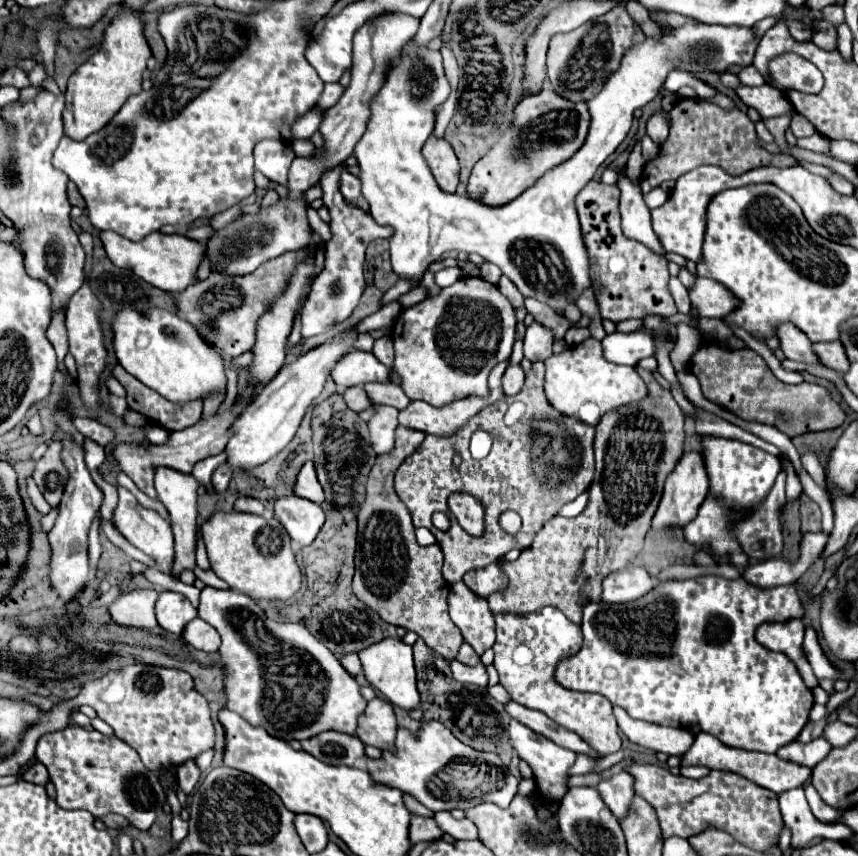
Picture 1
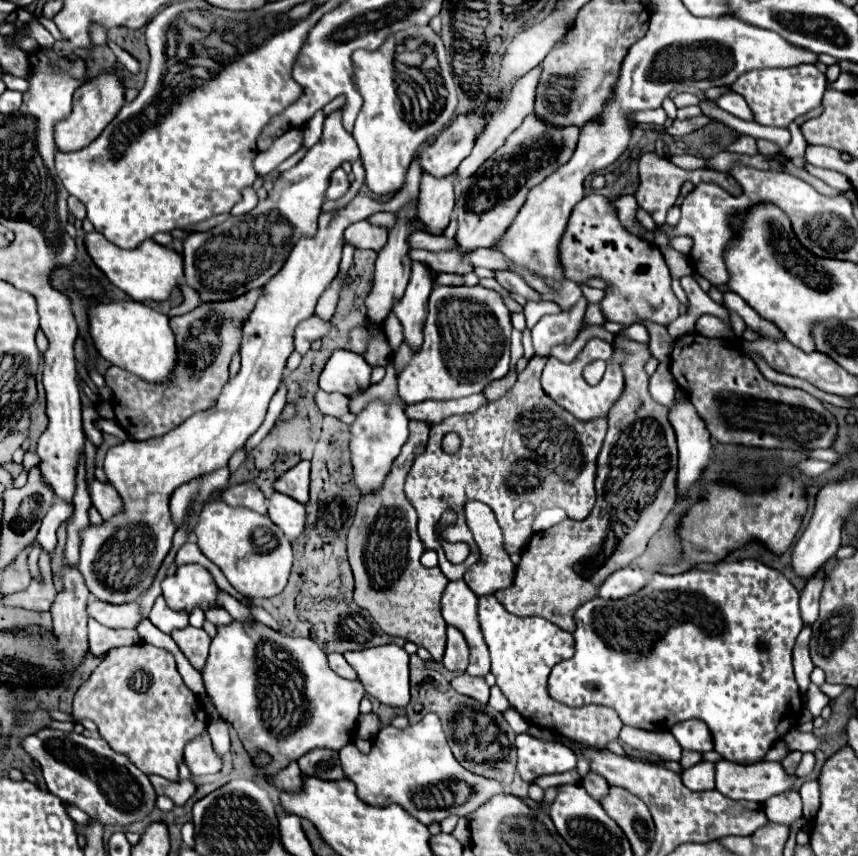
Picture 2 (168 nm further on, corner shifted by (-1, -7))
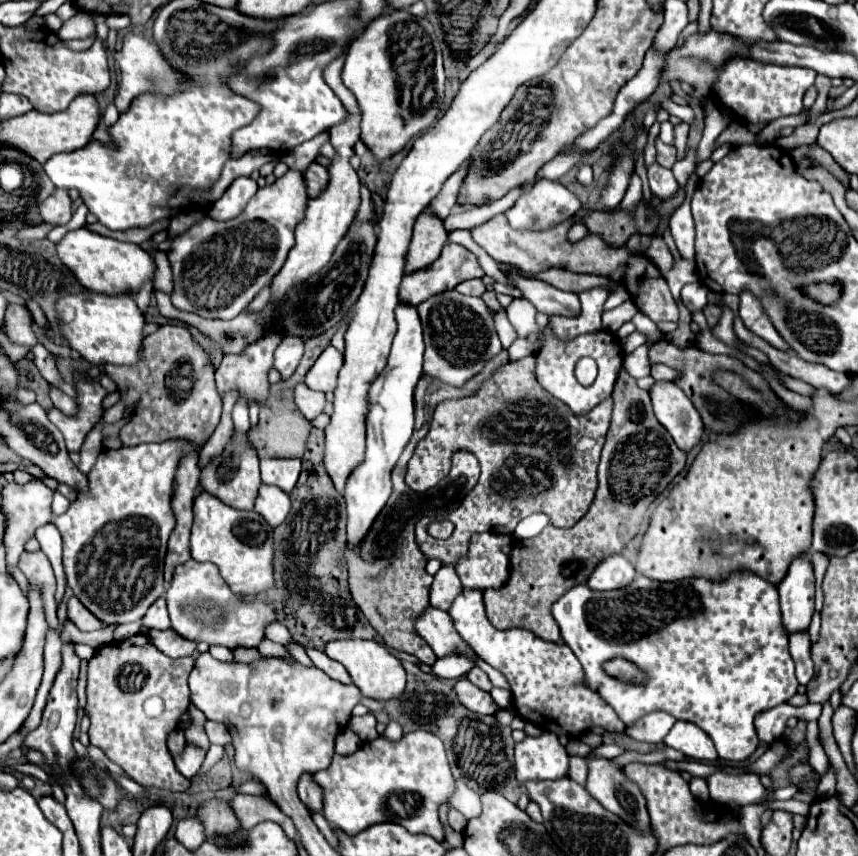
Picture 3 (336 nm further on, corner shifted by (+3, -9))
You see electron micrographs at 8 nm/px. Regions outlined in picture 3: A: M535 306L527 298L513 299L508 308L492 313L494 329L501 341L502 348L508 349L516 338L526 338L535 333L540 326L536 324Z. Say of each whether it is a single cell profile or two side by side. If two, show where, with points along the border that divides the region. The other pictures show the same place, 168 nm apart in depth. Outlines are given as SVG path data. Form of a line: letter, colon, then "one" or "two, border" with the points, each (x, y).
A: two, border (506, 309), (507, 319), (517, 337)

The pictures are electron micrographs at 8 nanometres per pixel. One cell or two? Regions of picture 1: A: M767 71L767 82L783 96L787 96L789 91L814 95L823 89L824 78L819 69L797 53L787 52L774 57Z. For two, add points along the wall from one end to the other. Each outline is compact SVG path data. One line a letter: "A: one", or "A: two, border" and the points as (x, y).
A: one

